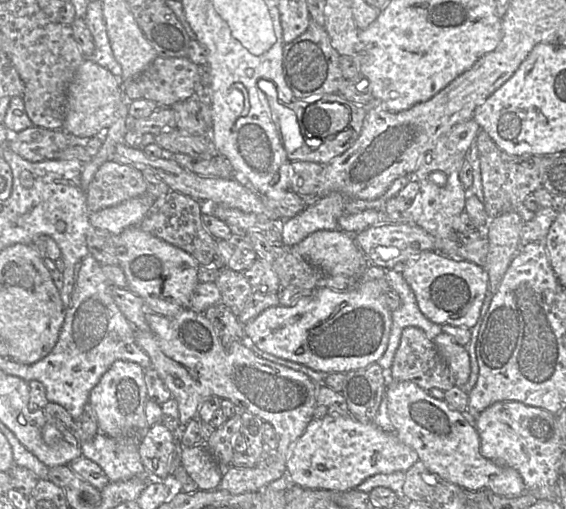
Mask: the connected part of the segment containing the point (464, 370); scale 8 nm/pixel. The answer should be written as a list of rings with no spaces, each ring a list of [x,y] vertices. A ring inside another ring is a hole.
[[[443,332],[433,342],[447,362],[455,378],[455,385],[461,388],[468,381],[471,370],[466,346],[459,345],[451,335]]]

